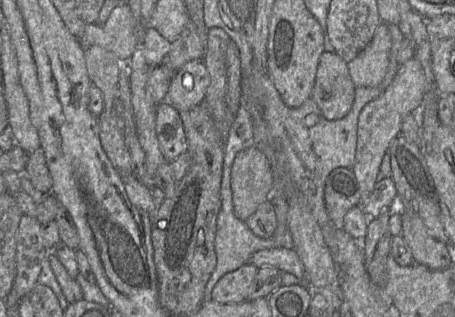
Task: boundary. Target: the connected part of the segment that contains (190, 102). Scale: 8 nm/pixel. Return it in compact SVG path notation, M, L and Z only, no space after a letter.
M203 60L187 62L177 69L164 98L179 114L198 107L204 100L210 76Z

